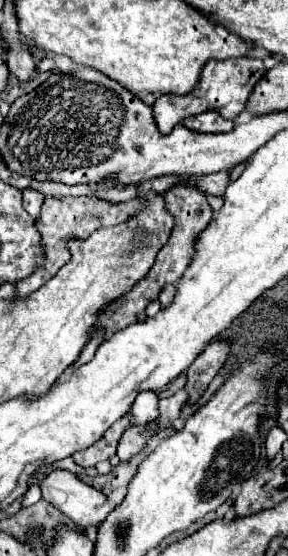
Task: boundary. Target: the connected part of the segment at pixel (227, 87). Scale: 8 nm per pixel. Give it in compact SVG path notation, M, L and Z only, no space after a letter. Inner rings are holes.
M237 57L237 59L223 59L223 61L207 61L207 65L201 71L201 79L197 83L197 87L187 93L187 95L173 95L167 93L161 99L157 99L157 103L153 105L153 113L155 113L155 121L161 133L171 133L171 129L181 123L187 117L199 115L207 109L215 109L221 113L221 117L225 119L235 119L243 109L245 103L255 87L255 83L265 75L263 63L261 59L251 59L251 57Z

